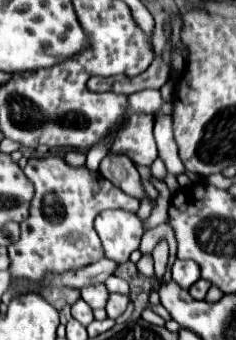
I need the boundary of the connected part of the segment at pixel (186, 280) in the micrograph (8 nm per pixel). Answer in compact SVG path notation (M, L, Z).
M177 259L173 263L171 271L173 271L173 281L177 285L181 285L183 289L189 289L199 279L199 269L197 269L195 261L181 261L181 259Z

